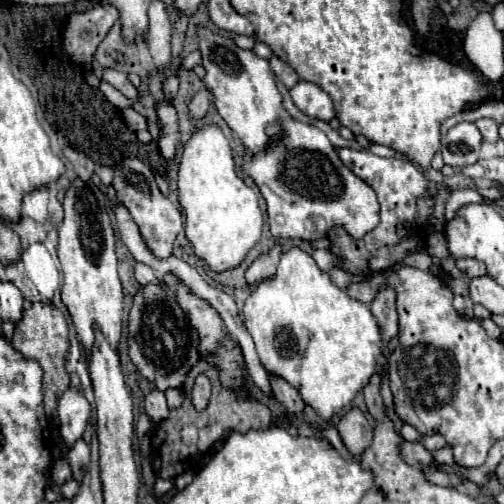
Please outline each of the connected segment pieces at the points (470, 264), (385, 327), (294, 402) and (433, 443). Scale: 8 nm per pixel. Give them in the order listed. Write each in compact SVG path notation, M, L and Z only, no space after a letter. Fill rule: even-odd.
M460 258L460 260L456 260L456 264L470 278L476 278L476 276L484 276L486 274L486 266L480 260L476 260L476 258Z
M380 288L372 300L372 312L382 326L384 346L392 336L398 334L398 314L396 314L396 292L392 288Z
M270 374L268 380L270 380L274 396L286 406L286 412L288 414L300 414L302 408L304 408L304 400L300 398L298 390L292 384L288 384L284 378L276 376L276 374Z
M426 434L426 436L422 436L422 440L420 440L420 442L422 442L422 444L424 444L424 448L428 448L430 452L442 450L442 448L446 446L444 436L440 436L440 434Z

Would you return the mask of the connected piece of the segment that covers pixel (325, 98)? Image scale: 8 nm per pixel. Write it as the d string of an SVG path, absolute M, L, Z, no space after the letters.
M298 82L290 90L290 94L292 94L294 104L302 112L306 112L310 118L318 118L318 120L330 122L336 116L332 98L320 86L316 86L312 82Z

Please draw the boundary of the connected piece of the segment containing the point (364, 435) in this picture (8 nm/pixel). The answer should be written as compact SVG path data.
M360 408L348 410L338 422L338 432L350 454L362 454L372 442L372 426Z

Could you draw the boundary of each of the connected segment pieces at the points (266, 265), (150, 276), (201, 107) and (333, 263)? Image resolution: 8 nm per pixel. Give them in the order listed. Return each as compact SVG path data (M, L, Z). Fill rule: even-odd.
M274 246L268 254L258 256L258 258L250 264L250 268L246 270L246 274L244 274L244 276L246 276L246 282L254 286L254 284L258 284L258 282L274 276L274 270L276 270L276 264L278 264L280 254L282 254L280 246Z
M142 262L134 264L134 276L140 284L150 284L150 282L158 282L154 276L154 270L150 266L144 266Z
M202 88L194 94L194 98L190 102L190 114L194 118L204 118L208 108L210 108L210 92L208 92L208 88Z
M316 250L314 252L314 260L316 264L322 268L322 270L332 270L332 268L338 268L340 266L340 256L328 252L328 250Z

